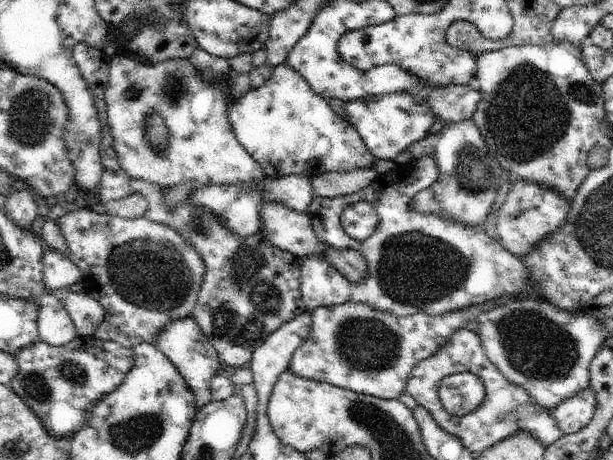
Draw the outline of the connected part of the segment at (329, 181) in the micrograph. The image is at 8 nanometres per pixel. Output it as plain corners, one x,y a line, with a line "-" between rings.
373,168
354,172
327,172
310,179
314,197
336,198
357,193
379,178

